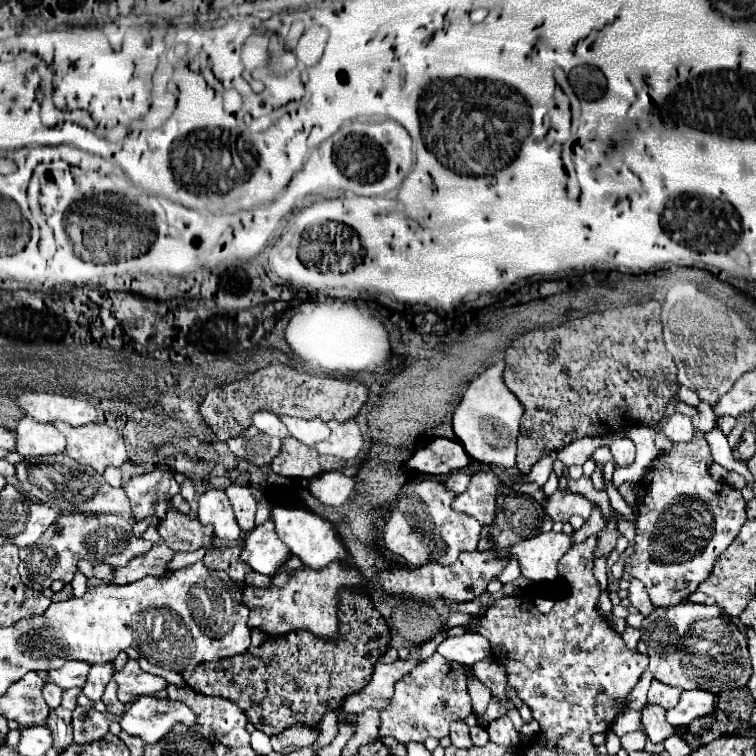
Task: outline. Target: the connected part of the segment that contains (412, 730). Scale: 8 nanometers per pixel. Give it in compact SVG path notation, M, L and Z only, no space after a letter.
M438 652L434 656L430 656L426 662L422 662L410 674L406 674L402 680L396 682L396 692L394 692L392 702L388 704L386 710L380 712L380 718L382 718L380 736L392 736L400 744L408 744L410 740L424 742L428 736L434 736L434 738L448 736L450 724L456 722L456 720L468 718L470 712L472 712L470 696L468 696L468 678L470 676L474 676L472 666L462 666L462 664L456 664L456 662L448 662Z

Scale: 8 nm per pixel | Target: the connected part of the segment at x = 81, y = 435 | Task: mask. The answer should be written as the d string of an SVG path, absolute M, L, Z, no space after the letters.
M52 422L66 436L64 454L74 458L78 464L92 466L98 474L106 466L124 464L124 438L106 424L86 424L86 426L68 426L64 422Z

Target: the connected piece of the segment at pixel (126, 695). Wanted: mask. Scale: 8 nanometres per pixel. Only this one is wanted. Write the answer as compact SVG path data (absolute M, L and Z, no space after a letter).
M128 660L126 666L114 674L114 680L118 682L118 700L122 704L132 704L132 700L140 696L154 696L168 684L162 676L144 672L136 660Z

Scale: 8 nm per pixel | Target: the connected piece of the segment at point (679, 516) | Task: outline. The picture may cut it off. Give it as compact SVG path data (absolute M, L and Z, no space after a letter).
M694 438L688 444L676 442L670 452L660 454L646 476L636 484L636 552L626 562L626 572L644 582L654 606L680 604L700 582L712 572L714 560L732 544L742 524L746 522L746 502L742 494L726 482L718 482L710 476L712 456L704 438Z

